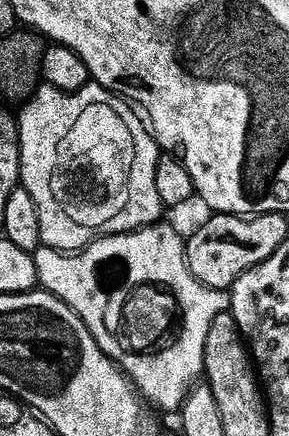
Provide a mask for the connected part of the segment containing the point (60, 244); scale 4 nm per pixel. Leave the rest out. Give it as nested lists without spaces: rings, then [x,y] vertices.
[[[44,83],[35,90],[35,93],[32,94],[25,105],[28,106],[25,107],[24,114],[18,117],[20,181],[22,182],[22,188],[34,199],[36,210],[40,216],[40,240],[47,248],[61,251],[83,251],[92,242],[99,241],[102,237],[111,237],[117,233],[139,231],[145,227],[151,227],[161,220],[160,212],[162,212],[162,206],[158,195],[158,187],[156,186],[156,165],[160,161],[162,150],[156,144],[156,138],[150,132],[149,126],[142,120],[141,114],[125,98],[103,89],[95,83],[83,85],[76,93],[66,94],[62,94],[53,85]]]

